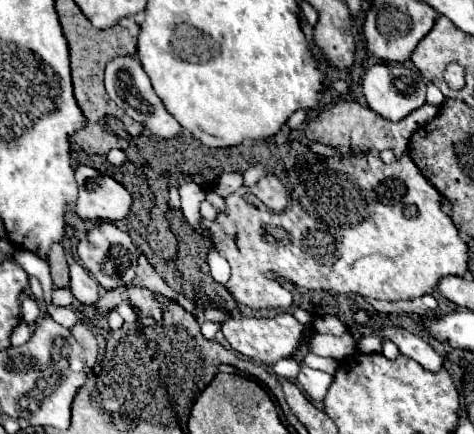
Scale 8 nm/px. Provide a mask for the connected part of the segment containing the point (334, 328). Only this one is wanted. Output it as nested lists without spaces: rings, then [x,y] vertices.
[[[324,315],[324,317],[314,319],[314,327],[316,327],[318,333],[330,333],[330,335],[336,335],[336,337],[340,337],[348,331],[346,325],[334,315]]]

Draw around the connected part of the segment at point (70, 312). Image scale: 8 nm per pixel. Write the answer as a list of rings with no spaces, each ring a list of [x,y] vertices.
[[[48,303],[48,311],[50,311],[50,315],[52,315],[52,319],[56,323],[60,323],[60,325],[64,325],[68,329],[78,321],[78,315],[76,315],[76,311],[72,307],[56,307],[56,305]]]

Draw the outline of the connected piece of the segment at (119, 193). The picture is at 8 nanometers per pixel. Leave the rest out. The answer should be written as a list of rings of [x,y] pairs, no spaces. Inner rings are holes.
[[[78,165],[76,181],[78,181],[76,213],[80,215],[80,219],[116,221],[128,215],[132,197],[112,177],[102,175],[94,167]]]

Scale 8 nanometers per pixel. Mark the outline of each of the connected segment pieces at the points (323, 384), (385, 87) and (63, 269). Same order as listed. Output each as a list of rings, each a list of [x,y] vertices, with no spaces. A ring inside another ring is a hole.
[[[302,365],[302,371],[300,371],[300,375],[298,375],[296,381],[298,381],[298,385],[302,385],[304,393],[312,401],[322,403],[324,397],[326,397],[326,393],[328,393],[328,389],[330,389],[330,385],[332,385],[332,381],[334,381],[334,377],[328,375],[328,373],[324,373],[324,371],[314,371],[314,369]]]
[[[398,63],[372,65],[362,79],[362,89],[368,107],[390,121],[398,121],[426,103],[426,85],[422,81],[422,75],[416,69],[408,69]]]
[[[54,243],[50,247],[50,275],[54,281],[54,287],[66,287],[70,277],[68,277],[68,263],[66,263],[66,253],[64,253],[64,245]]]

